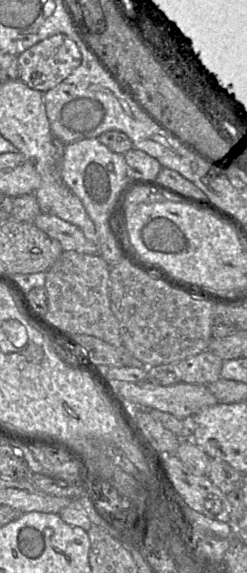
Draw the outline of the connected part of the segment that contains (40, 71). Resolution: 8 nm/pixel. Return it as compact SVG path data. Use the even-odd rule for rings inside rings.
M64 34L52 35L17 56L19 79L40 92L55 87L76 69L82 55Z

